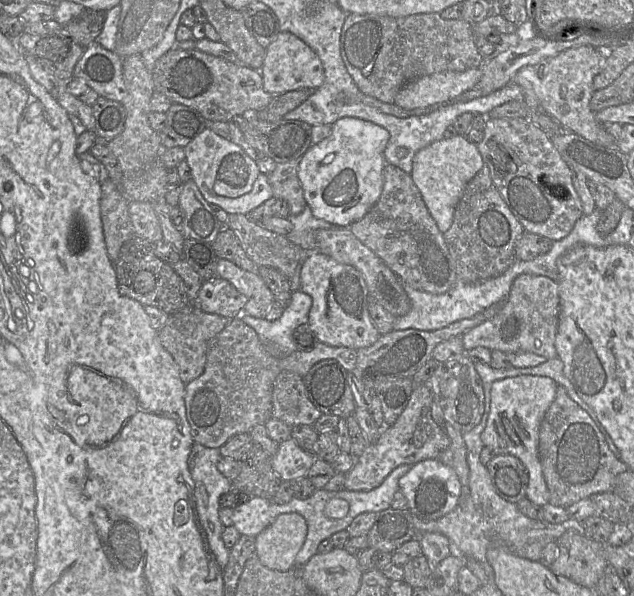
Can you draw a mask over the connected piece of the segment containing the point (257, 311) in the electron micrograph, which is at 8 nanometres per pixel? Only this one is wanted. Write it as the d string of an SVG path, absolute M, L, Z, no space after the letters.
M219 258L216 263L216 277L226 279L246 297L243 314L265 318L274 297L257 272L244 270L229 260Z

